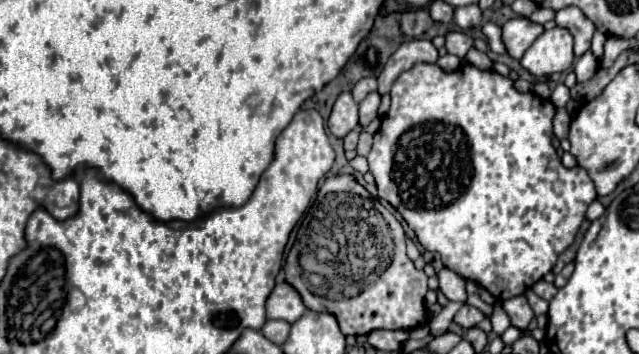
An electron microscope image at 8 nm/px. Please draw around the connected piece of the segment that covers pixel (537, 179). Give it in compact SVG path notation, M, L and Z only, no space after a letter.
M414 65L394 81L390 97L392 97L390 111L384 115L382 125L374 135L372 151L368 155L368 167L376 179L378 197L388 201L406 219L408 227L416 233L418 243L426 251L440 253L444 267L448 267L450 271L458 273L468 281L478 283L480 287L490 291L498 301L524 295L536 281L540 281L548 271L552 271L558 255L572 245L586 217L588 205L596 199L596 189L588 173L584 169L566 169L550 143L552 119L556 113L554 105L548 99L540 99L534 93L518 93L512 87L512 79L502 77L496 71L480 71L474 65L462 65L454 73L444 73L438 65Z

